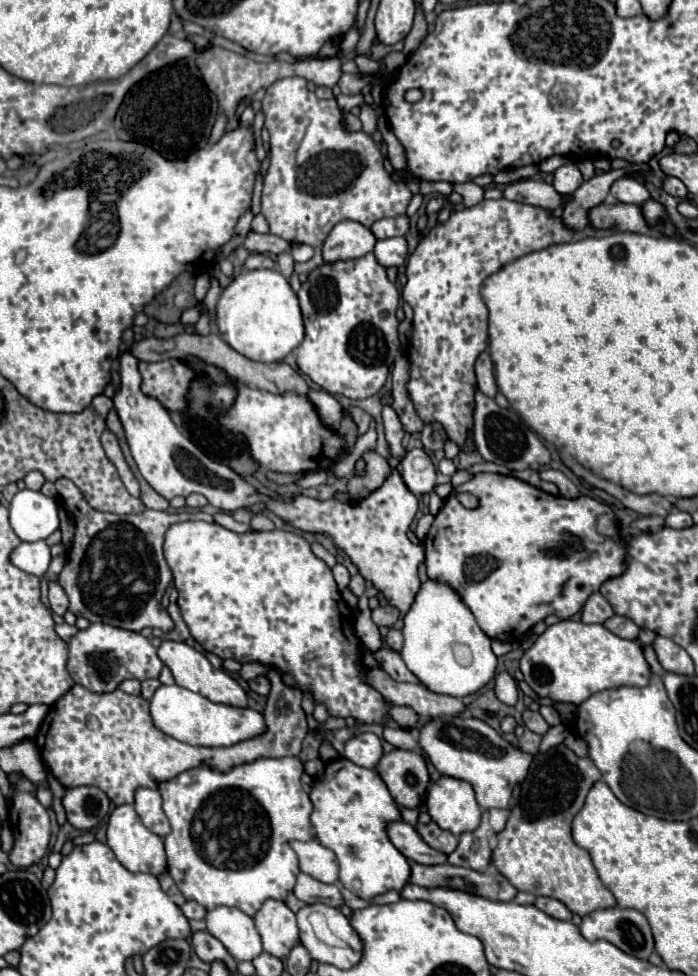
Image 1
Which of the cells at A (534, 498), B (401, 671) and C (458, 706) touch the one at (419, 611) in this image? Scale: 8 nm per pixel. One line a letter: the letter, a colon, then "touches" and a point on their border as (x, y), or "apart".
A: touches (463, 603)
B: touches (407, 667)
C: touches (439, 693)

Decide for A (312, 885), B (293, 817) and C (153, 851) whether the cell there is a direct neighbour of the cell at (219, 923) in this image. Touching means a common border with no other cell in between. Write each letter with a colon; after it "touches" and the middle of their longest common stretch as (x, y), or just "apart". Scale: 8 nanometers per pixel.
A: apart
B: touches (232, 906)
C: apart

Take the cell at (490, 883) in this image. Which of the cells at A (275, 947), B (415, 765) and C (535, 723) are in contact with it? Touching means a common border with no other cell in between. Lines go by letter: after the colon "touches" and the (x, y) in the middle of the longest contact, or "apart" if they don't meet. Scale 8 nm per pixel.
A: apart
B: apart
C: apart

